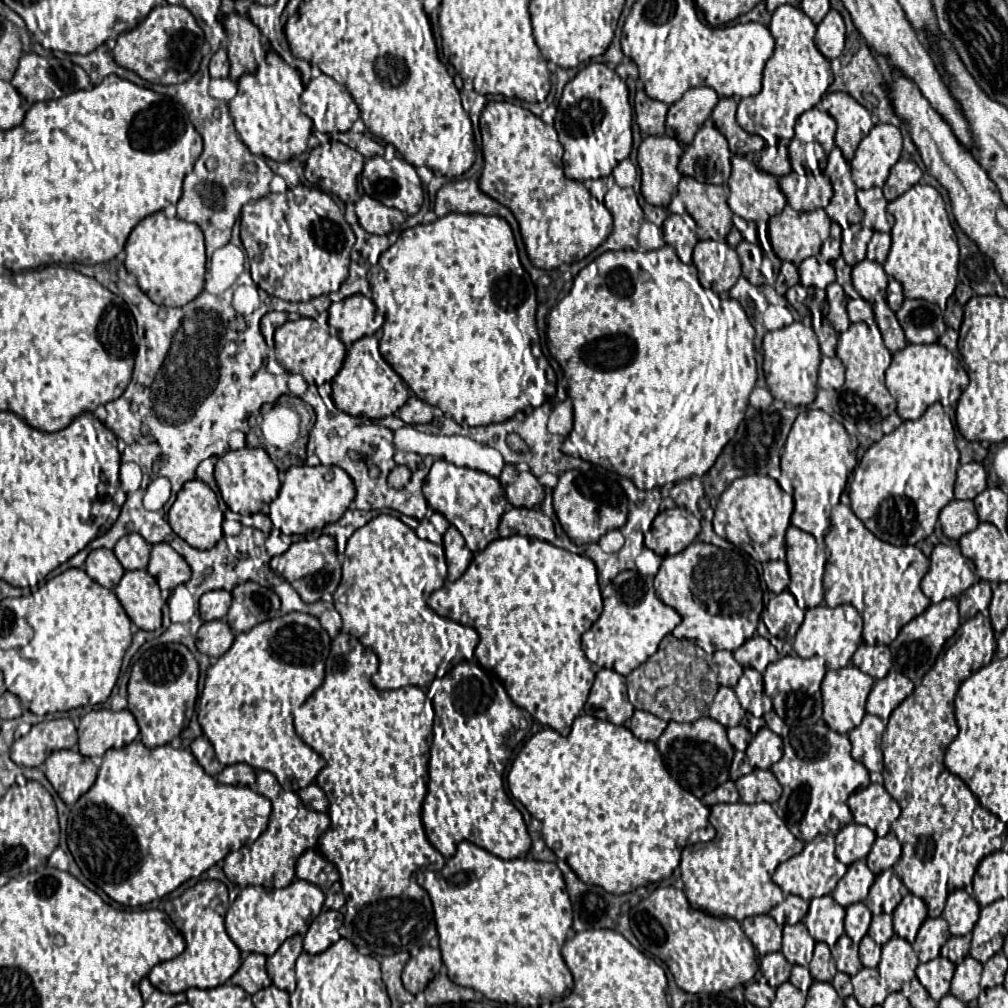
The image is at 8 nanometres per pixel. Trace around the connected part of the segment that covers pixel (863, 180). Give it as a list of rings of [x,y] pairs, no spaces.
[[[877,123],[869,135],[861,139],[855,157],[851,161],[853,181],[859,189],[883,187],[889,169],[899,161],[901,155],[901,133],[895,125]]]

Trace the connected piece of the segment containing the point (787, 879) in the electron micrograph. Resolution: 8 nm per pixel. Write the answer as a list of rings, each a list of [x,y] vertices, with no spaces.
[[[817,835],[813,841],[805,843],[803,851],[793,855],[791,859],[787,859],[785,863],[781,863],[773,875],[773,881],[783,889],[785,895],[793,893],[803,897],[805,901],[813,899],[813,897],[823,897],[829,895],[837,881],[845,875],[847,867],[835,857],[835,839],[831,835]]]

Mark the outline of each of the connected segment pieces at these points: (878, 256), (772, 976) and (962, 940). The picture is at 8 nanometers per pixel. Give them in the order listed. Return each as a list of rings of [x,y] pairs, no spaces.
[[[875,231],[869,241],[869,247],[867,247],[867,259],[877,261],[877,263],[885,263],[887,255],[889,255],[889,247],[891,247],[891,235]]]
[[[769,953],[761,959],[761,971],[765,975],[765,979],[769,981],[771,987],[779,987],[781,983],[785,983],[791,975],[791,963],[783,957],[783,953]]]
[[[971,934],[967,936],[951,936],[946,943],[946,947],[949,947],[948,958],[953,963],[961,963],[965,955],[968,955],[970,942]]]

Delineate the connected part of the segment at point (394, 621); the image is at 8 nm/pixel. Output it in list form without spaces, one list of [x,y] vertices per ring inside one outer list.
[[[379,515],[349,537],[343,559],[343,577],[337,591],[333,593],[333,601],[343,619],[341,631],[357,637],[363,647],[371,647],[379,657],[379,671],[371,677],[377,689],[399,689],[405,685],[427,687],[457,663],[474,657],[479,642],[477,631],[441,617],[427,607],[427,598],[443,587],[447,581],[447,572],[443,545],[419,539],[411,527],[393,515]]]

